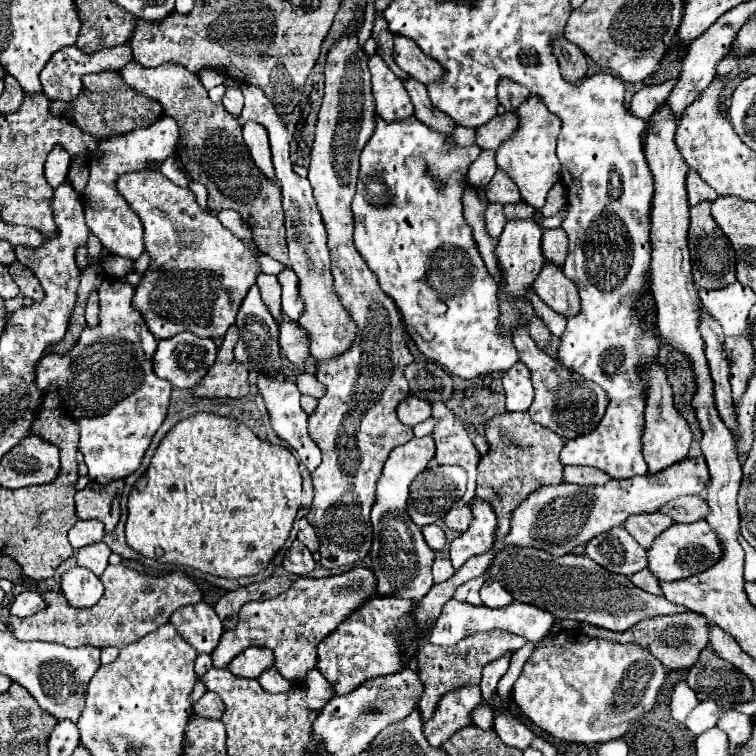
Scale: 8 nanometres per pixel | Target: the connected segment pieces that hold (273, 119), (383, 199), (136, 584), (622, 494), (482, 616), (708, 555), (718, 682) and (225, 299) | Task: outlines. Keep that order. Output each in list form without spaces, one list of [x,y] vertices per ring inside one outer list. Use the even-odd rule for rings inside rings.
[[[242,86],[244,94],[244,110],[240,118],[246,122],[254,120],[262,124],[270,136],[270,146],[272,146],[272,160],[276,168],[276,178],[282,190],[282,204],[284,204],[284,216],[286,216],[286,244],[290,252],[290,268],[298,276],[298,290],[300,298],[304,302],[304,312],[298,318],[298,324],[310,332],[310,354],[312,358],[318,360],[330,360],[330,356],[338,356],[338,352],[346,352],[350,344],[354,342],[354,336],[358,332],[358,324],[350,320],[350,314],[346,308],[342,308],[338,294],[334,292],[334,278],[330,272],[330,254],[326,246],[326,228],[322,224],[322,216],[318,212],[312,188],[308,178],[298,176],[292,170],[290,160],[290,135],[280,116],[276,114],[274,106],[266,98],[266,94],[258,86]]]
[[[416,116],[392,124],[376,122],[374,136],[360,156],[358,190],[352,200],[354,244],[362,258],[370,262],[370,270],[376,274],[380,288],[396,302],[408,334],[426,358],[468,380],[492,370],[508,370],[518,362],[512,338],[508,332],[498,332],[498,286],[488,274],[472,238],[472,230],[462,216],[460,196],[464,178],[468,166],[480,152],[478,146],[448,146],[438,132],[432,132]],[[434,178],[442,178],[442,190],[434,184]],[[438,304],[446,304],[446,312],[436,312]]]
[[[126,564],[108,566],[104,574],[100,576],[104,584],[104,596],[98,600],[98,604],[90,608],[74,608],[72,604],[66,604],[66,596],[56,590],[44,590],[40,596],[46,602],[46,608],[30,618],[18,618],[8,616],[8,628],[18,640],[44,640],[44,642],[56,642],[70,648],[92,644],[96,648],[104,646],[116,646],[122,648],[130,642],[136,642],[144,638],[146,634],[154,632],[158,626],[166,624],[174,610],[186,604],[196,604],[202,600],[200,586],[186,576],[184,572],[170,572],[166,576],[148,576],[140,574]]]
[[[704,456],[686,458],[656,474],[634,476],[630,480],[608,480],[606,486],[576,486],[566,482],[556,486],[542,486],[522,504],[518,504],[518,508],[514,508],[510,518],[510,532],[504,538],[498,538],[494,552],[506,546],[522,546],[542,548],[552,556],[564,556],[570,554],[576,546],[590,542],[600,532],[622,526],[632,514],[660,510],[662,504],[678,496],[702,494],[708,486],[710,472],[706,468]]]
[[[450,600],[444,608],[442,614],[434,626],[434,644],[440,646],[452,646],[458,644],[462,638],[476,634],[476,632],[486,632],[492,628],[498,630],[508,630],[514,634],[524,636],[530,642],[538,642],[540,638],[544,638],[550,630],[554,622],[554,616],[542,608],[534,608],[532,604],[518,604],[516,600],[512,604],[508,604],[506,608],[486,608],[486,606],[472,606],[466,602],[458,602],[458,600]]]
[[[706,520],[692,524],[672,524],[654,544],[648,548],[648,570],[658,576],[658,580],[682,580],[696,572],[710,568],[720,558],[720,544]]]
[[[710,646],[700,652],[698,664],[688,672],[686,682],[700,700],[716,700],[724,710],[754,698],[752,682],[730,662],[722,660]]]
[[[142,170],[122,174],[118,178],[118,192],[144,224],[144,248],[150,256],[150,266],[142,274],[142,282],[134,290],[132,306],[142,314],[148,330],[158,340],[172,338],[180,332],[190,332],[214,340],[222,338],[226,330],[236,322],[238,306],[242,304],[248,288],[256,282],[260,266],[254,254],[242,244],[242,240],[226,230],[214,214],[206,212],[188,188],[176,186],[172,180],[160,176],[160,172]]]

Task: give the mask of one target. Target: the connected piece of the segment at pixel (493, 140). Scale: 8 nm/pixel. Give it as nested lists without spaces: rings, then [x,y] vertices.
[[[504,112],[500,116],[494,116],[490,122],[486,122],[476,130],[476,144],[482,150],[498,150],[500,144],[504,144],[510,136],[514,136],[518,124],[520,120],[516,112]]]

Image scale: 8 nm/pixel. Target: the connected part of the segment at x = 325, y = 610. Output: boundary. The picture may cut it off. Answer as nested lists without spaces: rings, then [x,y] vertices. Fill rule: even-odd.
[[[352,568],[344,574],[316,580],[302,576],[284,594],[244,604],[238,628],[222,634],[220,644],[212,652],[212,662],[216,668],[226,668],[244,648],[264,646],[274,652],[274,664],[286,680],[302,682],[308,670],[316,666],[316,646],[370,596],[376,596],[376,578],[368,568]]]

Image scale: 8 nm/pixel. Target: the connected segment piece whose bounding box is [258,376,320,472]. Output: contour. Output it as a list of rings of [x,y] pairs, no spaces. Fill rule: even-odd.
[[[258,376],[258,390],[260,390],[262,398],[264,398],[264,404],[266,404],[268,412],[270,412],[270,422],[272,422],[274,432],[282,440],[286,440],[296,450],[296,454],[300,456],[300,462],[310,472],[314,472],[318,468],[318,464],[320,464],[320,448],[308,436],[308,430],[306,430],[308,414],[300,408],[300,392],[298,392],[298,388],[292,382],[278,382],[278,380],[270,380],[266,376]]]

